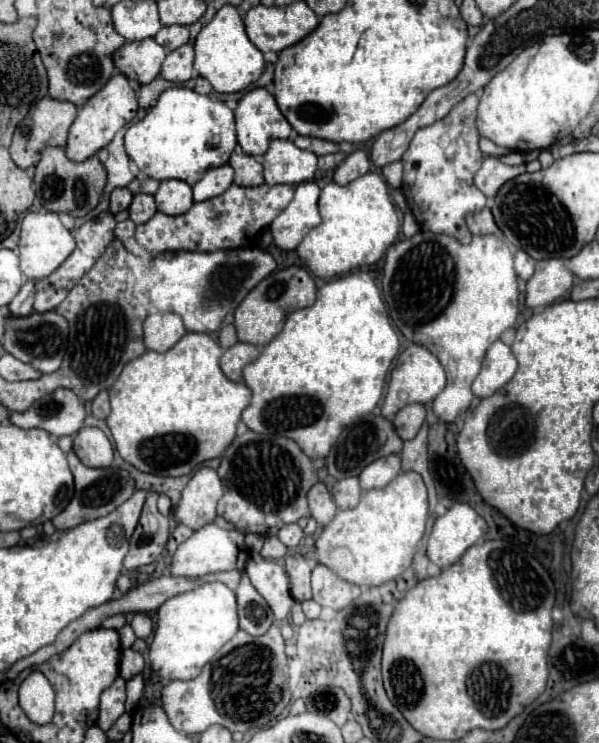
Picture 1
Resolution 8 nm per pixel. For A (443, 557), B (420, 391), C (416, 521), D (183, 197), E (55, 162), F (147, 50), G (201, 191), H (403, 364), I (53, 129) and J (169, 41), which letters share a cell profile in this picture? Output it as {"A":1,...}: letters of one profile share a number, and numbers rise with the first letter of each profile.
{"A":1,"B":2,"C":3,"D":4,"E":5,"F":6,"G":7,"H":2,"I":8,"J":9}

